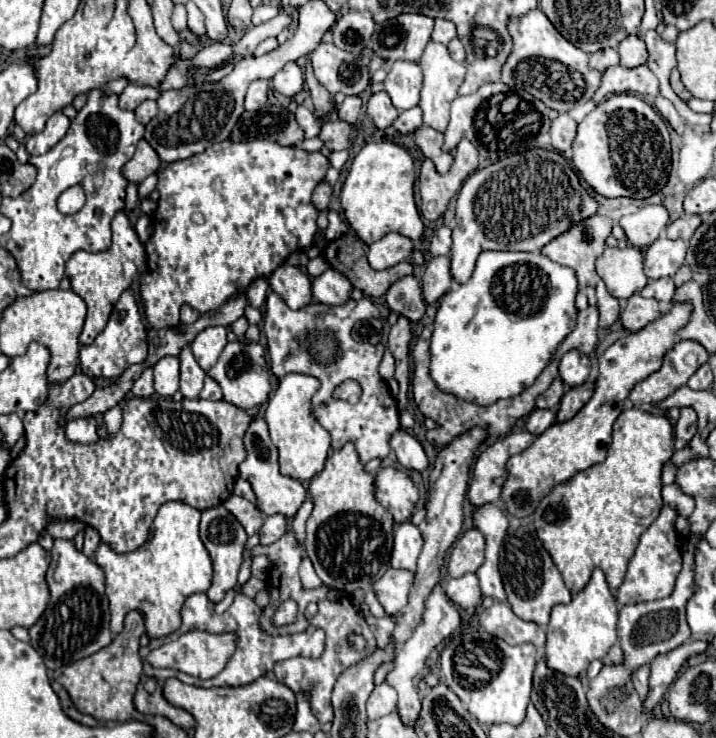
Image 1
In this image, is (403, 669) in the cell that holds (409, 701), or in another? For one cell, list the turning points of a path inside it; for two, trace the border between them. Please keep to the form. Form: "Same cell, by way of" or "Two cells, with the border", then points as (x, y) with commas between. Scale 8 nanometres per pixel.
Same cell, by way of (405, 685)

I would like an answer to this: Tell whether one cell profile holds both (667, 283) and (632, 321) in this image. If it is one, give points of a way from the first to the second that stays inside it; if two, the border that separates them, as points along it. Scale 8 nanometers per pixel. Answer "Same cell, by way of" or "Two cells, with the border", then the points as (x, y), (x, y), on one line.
Two cells, with the border (639, 294), (641, 295), (641, 297), (656, 299), (661, 304), (662, 307)

